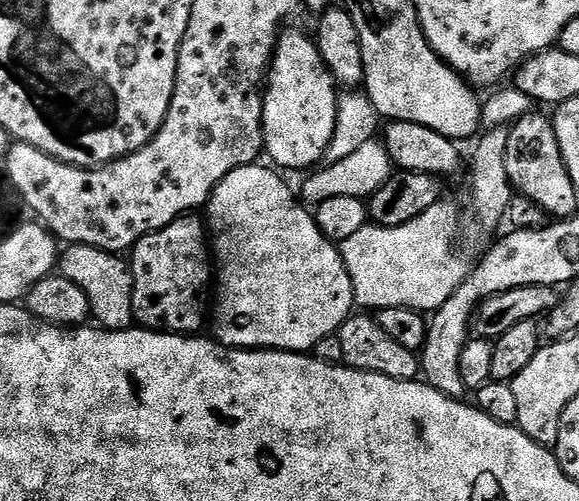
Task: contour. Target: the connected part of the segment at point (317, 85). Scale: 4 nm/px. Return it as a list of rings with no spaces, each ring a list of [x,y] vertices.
[[[283,31],[274,47],[274,58],[268,69],[268,83],[264,88],[262,98],[262,143],[265,155],[275,160],[273,163],[282,168],[308,168],[313,169],[325,157],[328,146],[332,142],[332,134],[336,130],[338,117],[339,93],[330,69],[318,53],[318,45],[302,32]]]

